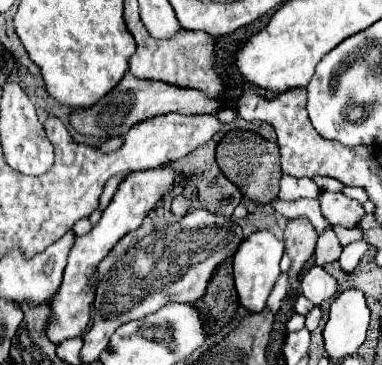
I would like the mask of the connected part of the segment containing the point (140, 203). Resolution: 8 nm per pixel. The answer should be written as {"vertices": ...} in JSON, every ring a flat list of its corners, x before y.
{"vertices":[[169,166,145,170,145,172,131,172,121,184,119,190,115,192,113,200,109,206,103,210,101,220,91,228,89,234,79,236,69,252,69,262,63,272,61,286,57,290,57,298,49,302,51,318,47,322,47,336,53,340,53,344,61,344,67,338,77,338,85,332,89,320,91,320,91,310,93,310,93,300,95,300,95,276,97,276,97,266,99,262,109,254,109,250,123,238,123,234,137,230,141,226,143,218,149,214,151,208,155,208,157,200,161,200,163,194,167,194,173,186,175,170]]}

